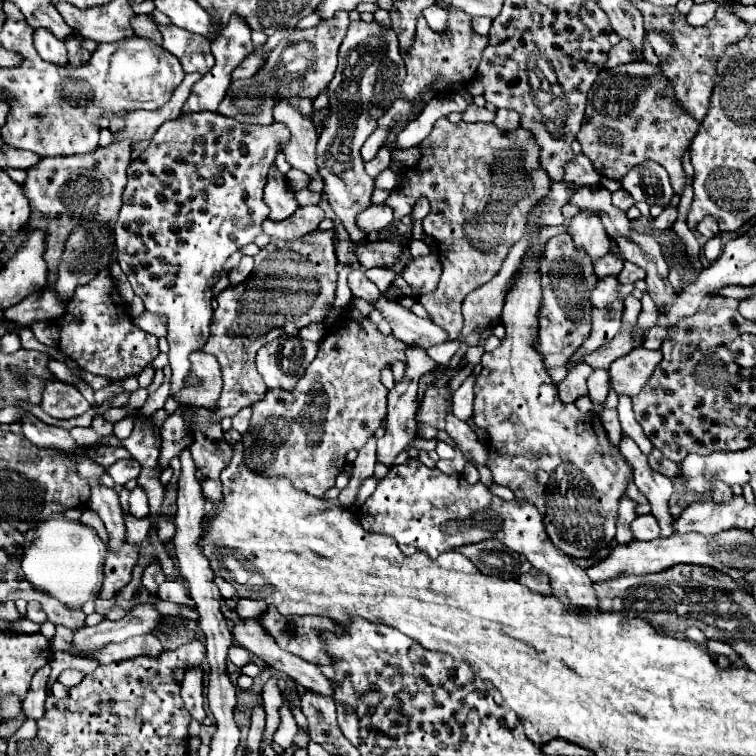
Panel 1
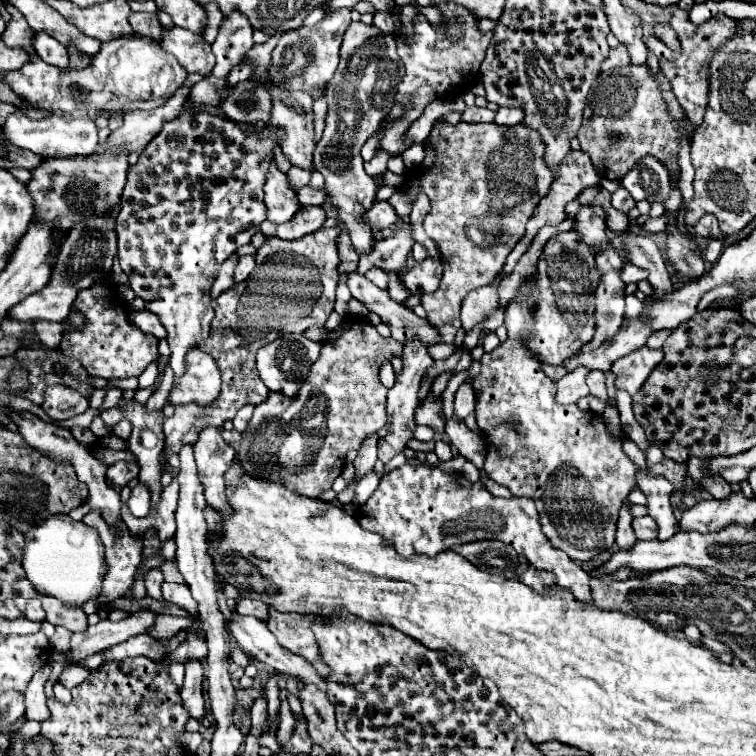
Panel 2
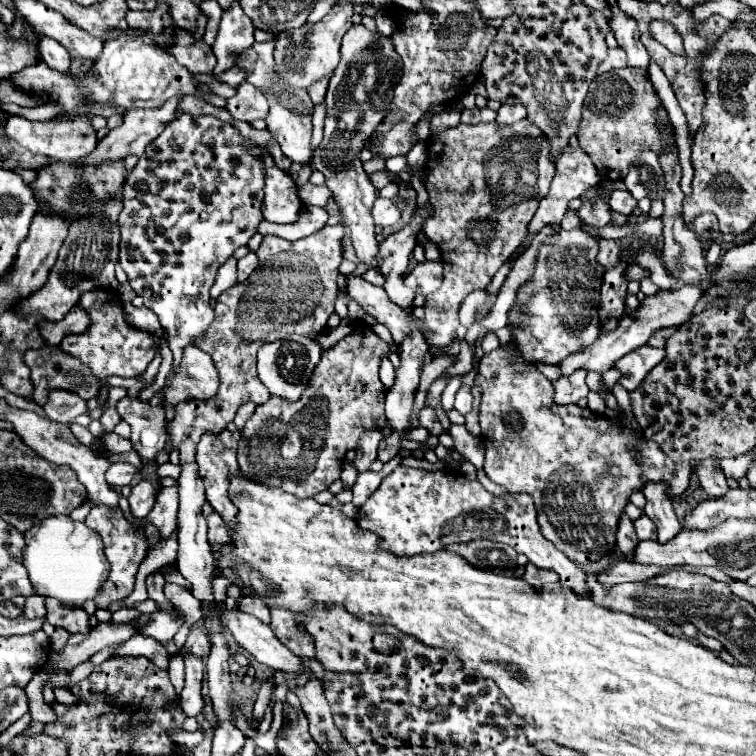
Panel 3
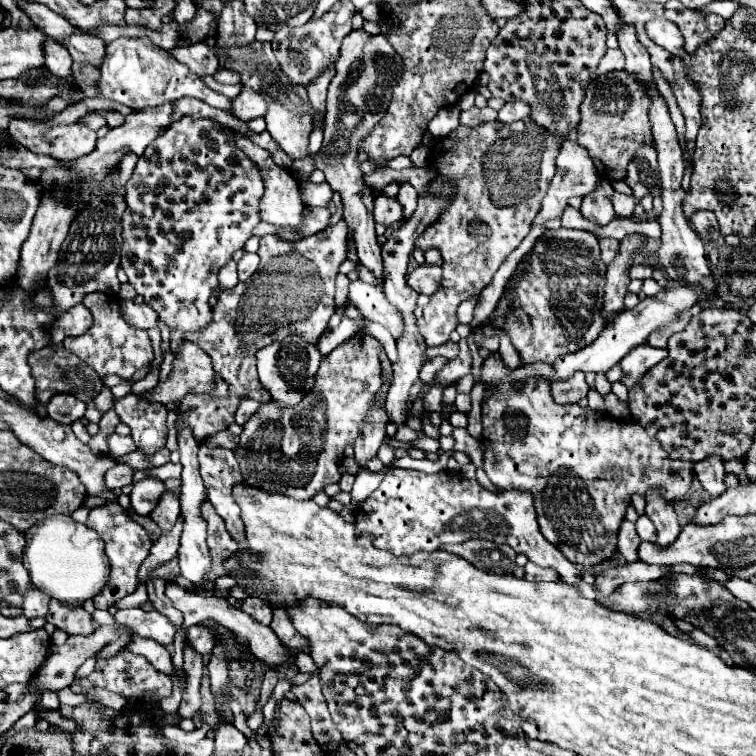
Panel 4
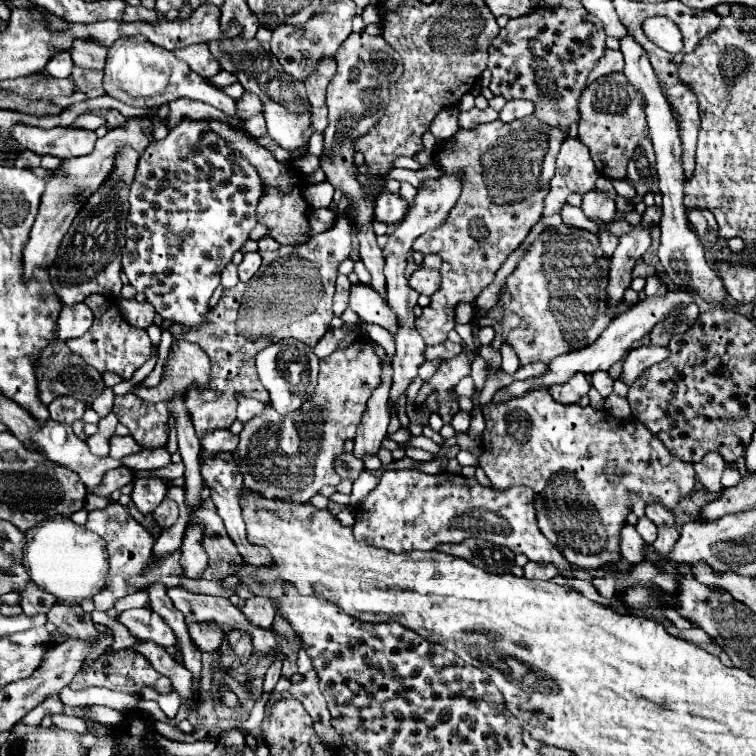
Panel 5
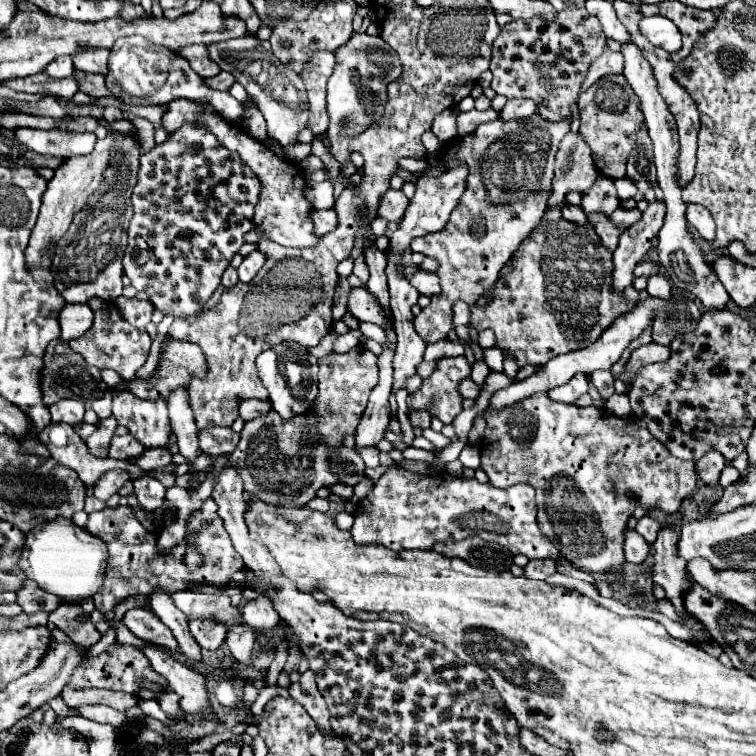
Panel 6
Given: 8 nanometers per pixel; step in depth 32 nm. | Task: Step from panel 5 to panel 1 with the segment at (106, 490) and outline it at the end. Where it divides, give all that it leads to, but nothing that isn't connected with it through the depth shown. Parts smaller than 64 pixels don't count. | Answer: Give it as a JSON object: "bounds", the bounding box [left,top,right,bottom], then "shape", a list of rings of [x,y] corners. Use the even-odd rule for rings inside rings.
{"bounds":[108,458,142,486],"shape":[[[130,458],[130,460],[118,460],[116,464],[112,464],[112,466],[108,468],[108,474],[114,478],[116,484],[122,486],[122,484],[126,484],[128,480],[138,478],[140,470],[142,470],[140,462],[136,462],[134,458]]]}

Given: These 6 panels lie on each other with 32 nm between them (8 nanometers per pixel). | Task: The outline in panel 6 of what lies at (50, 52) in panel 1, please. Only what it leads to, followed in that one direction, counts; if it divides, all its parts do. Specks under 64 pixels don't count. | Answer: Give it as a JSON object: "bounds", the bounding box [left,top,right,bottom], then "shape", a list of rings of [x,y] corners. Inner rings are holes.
{"bounds":[46,54,74,78],"shape":[[[68,54],[54,58],[48,66],[46,66],[46,74],[52,78],[68,78],[74,72],[74,64],[72,58]]]}

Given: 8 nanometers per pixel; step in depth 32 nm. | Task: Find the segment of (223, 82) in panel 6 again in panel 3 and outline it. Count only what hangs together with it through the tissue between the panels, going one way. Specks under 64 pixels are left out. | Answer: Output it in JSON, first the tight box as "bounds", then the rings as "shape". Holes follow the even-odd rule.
{"bounds":[220,66,246,86],"shape":[[[234,66],[232,70],[228,70],[228,74],[222,74],[222,76],[220,76],[220,80],[226,82],[226,84],[230,84],[230,86],[242,84],[244,78],[246,78],[246,70],[244,70],[244,68],[238,68],[238,66]]]}

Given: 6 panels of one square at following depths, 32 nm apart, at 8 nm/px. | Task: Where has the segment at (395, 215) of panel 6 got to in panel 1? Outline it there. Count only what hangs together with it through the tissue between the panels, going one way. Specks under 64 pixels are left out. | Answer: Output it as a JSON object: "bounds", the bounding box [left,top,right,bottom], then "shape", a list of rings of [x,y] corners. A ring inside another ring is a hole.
{"bounds":[356,204,394,234],"shape":[[[380,204],[380,206],[368,206],[366,210],[362,210],[356,216],[356,226],[362,232],[366,232],[366,234],[380,232],[380,230],[388,228],[392,222],[394,222],[392,210],[388,210],[388,206],[384,206],[384,204]]]}

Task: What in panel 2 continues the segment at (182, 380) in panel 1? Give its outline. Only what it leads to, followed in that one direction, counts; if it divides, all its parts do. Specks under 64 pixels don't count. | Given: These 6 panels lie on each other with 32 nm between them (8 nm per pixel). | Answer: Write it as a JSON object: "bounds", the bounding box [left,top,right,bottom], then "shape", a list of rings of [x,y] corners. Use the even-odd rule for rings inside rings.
{"bounds":[116,110,284,380],"shape":[[[184,110],[180,114],[180,118],[172,120],[172,122],[166,122],[162,126],[162,130],[152,138],[152,142],[144,148],[144,152],[140,154],[138,162],[134,166],[128,168],[128,182],[126,182],[126,188],[124,188],[124,194],[122,194],[122,208],[120,208],[120,214],[116,218],[116,232],[118,232],[118,260],[120,260],[120,266],[122,270],[126,272],[128,280],[130,280],[130,286],[132,290],[136,292],[136,296],[140,296],[144,302],[146,302],[146,310],[154,312],[160,316],[160,322],[166,326],[168,330],[168,344],[170,344],[170,368],[174,370],[174,380],[180,380],[188,368],[186,364],[186,354],[192,350],[192,348],[198,348],[200,342],[204,342],[208,338],[208,330],[210,330],[210,322],[214,318],[214,308],[210,304],[210,288],[216,280],[216,274],[222,266],[222,262],[234,254],[240,246],[244,244],[250,244],[254,234],[260,232],[260,224],[266,220],[266,204],[262,202],[264,198],[264,182],[266,182],[266,174],[268,174],[268,166],[270,162],[274,160],[274,148],[280,146],[280,140],[284,138],[284,130],[282,128],[270,128],[270,126],[264,126],[264,128],[256,128],[254,134],[242,134],[242,128],[234,122],[224,122],[224,118],[220,116],[214,116],[210,112],[188,112]]]}

